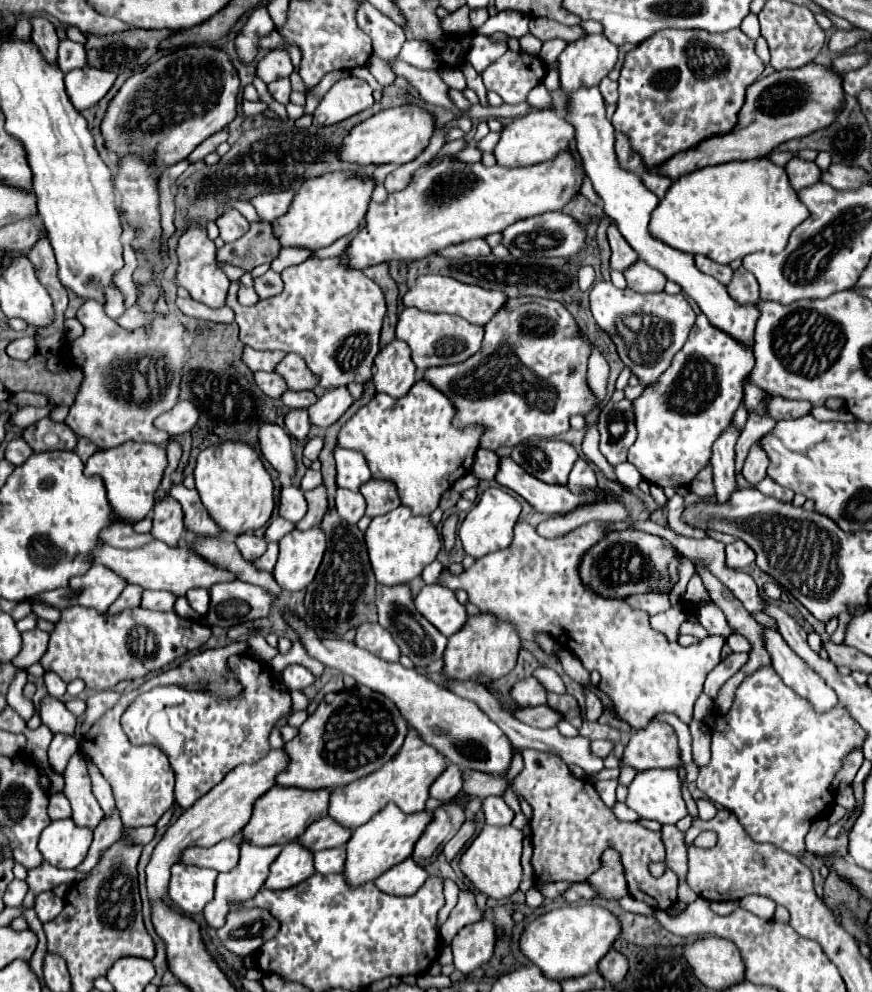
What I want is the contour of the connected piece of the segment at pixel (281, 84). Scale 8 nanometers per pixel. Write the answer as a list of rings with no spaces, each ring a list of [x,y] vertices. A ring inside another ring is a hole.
[[[282,78],[278,82],[272,82],[268,84],[268,90],[272,92],[272,96],[282,102],[282,104],[288,104],[290,102],[290,92],[292,92],[292,86],[290,86],[290,80],[288,78]]]

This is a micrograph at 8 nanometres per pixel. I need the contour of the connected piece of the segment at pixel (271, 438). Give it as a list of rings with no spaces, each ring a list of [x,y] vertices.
[[[274,422],[262,424],[260,432],[258,432],[258,444],[260,444],[262,456],[278,472],[286,472],[286,474],[294,476],[296,464],[294,464],[294,456],[292,456],[292,442],[290,442],[286,428],[282,428]]]

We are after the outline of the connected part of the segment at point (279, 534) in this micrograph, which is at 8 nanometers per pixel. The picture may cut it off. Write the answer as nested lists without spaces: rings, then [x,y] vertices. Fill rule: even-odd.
[[[276,518],[268,528],[266,528],[266,542],[280,542],[286,534],[290,534],[296,526],[284,518]]]

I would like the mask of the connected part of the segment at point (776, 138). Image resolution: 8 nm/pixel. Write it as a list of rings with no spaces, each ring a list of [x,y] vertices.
[[[808,62],[794,70],[772,72],[770,76],[760,78],[758,82],[754,82],[754,86],[746,90],[746,102],[742,106],[738,128],[734,128],[730,134],[714,136],[686,152],[676,154],[658,168],[658,174],[676,180],[680,174],[704,166],[726,164],[732,160],[764,158],[782,142],[804,138],[816,130],[828,128],[842,110],[842,104],[844,104],[842,76],[834,72],[830,66]]]

